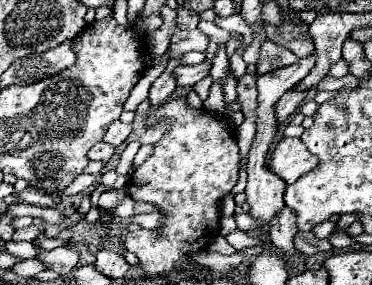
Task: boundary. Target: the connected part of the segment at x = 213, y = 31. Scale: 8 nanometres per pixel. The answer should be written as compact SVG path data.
M200 19L198 29L204 31L204 35L210 37L210 43L208 43L208 49L206 49L206 63L210 63L210 65L212 65L216 53L218 53L218 47L220 47L220 45L226 45L226 43L232 39L232 35L238 37L238 33L228 33L228 31L220 29L216 23L204 21L204 19Z

